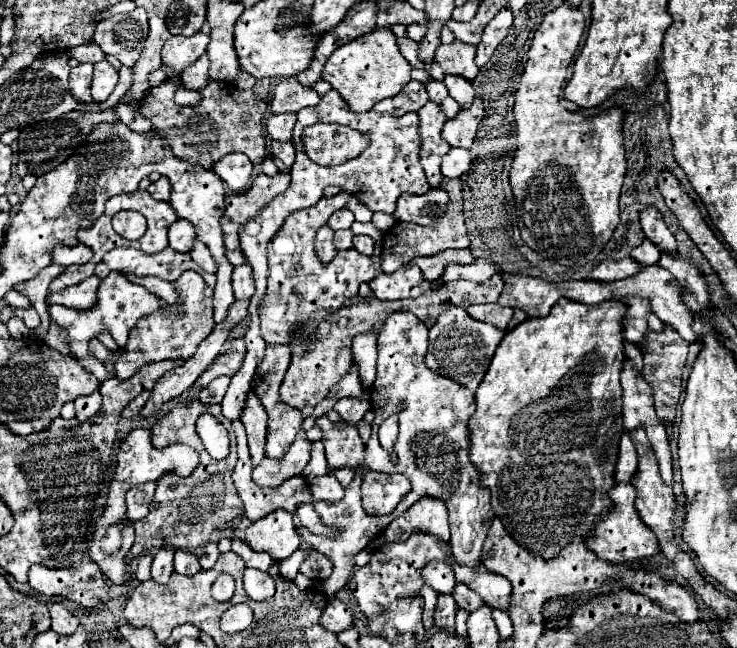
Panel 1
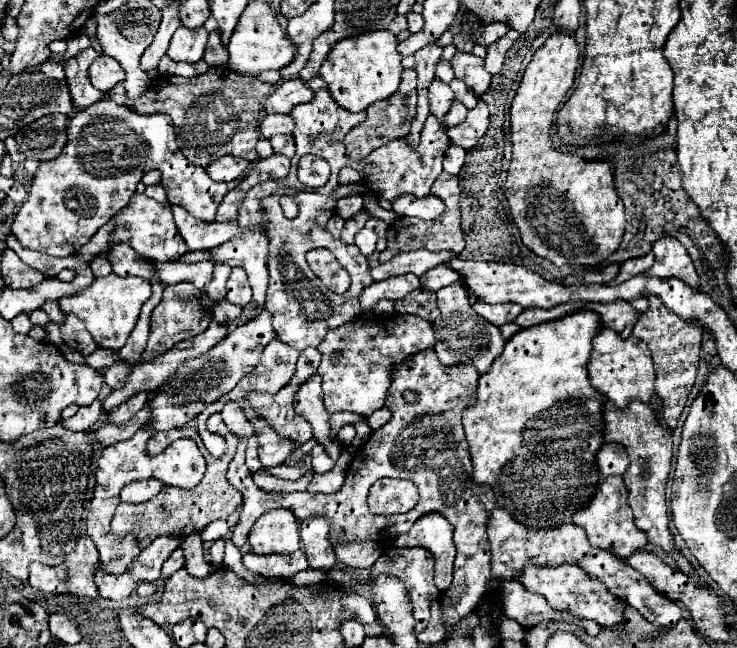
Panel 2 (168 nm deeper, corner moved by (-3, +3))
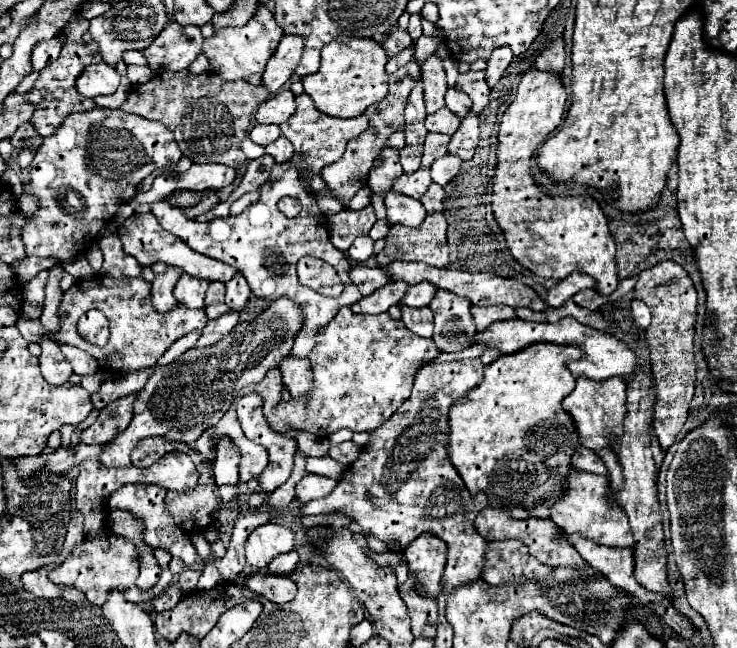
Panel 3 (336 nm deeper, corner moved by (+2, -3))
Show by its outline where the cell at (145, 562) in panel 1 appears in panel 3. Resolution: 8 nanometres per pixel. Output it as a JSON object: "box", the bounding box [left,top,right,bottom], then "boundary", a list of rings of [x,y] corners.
{"box":[49,529,173,605],"boundary":[[[105,529],[105,531],[101,533],[101,537],[85,539],[85,543],[77,545],[77,547],[71,551],[71,555],[69,555],[57,569],[53,569],[53,571],[49,573],[49,579],[51,579],[53,583],[73,585],[73,587],[81,589],[81,591],[87,595],[89,603],[93,603],[93,605],[103,605],[113,589],[117,589],[119,593],[123,593],[125,599],[131,601],[131,603],[151,601],[153,597],[157,597],[159,593],[163,593],[163,591],[167,589],[167,585],[171,583],[171,577],[173,577],[173,575],[169,573],[169,569],[167,569],[167,565],[169,565],[169,561],[171,561],[171,553],[165,551],[165,549],[153,549],[153,553],[155,553],[155,559],[157,559],[157,563],[159,563],[159,567],[161,567],[161,575],[159,575],[159,581],[157,581],[151,589],[147,589],[147,591],[139,589],[139,587],[135,585],[137,575],[139,575],[139,561],[137,561],[137,551],[135,551],[133,543],[129,543],[127,539],[115,537],[109,529]]]}

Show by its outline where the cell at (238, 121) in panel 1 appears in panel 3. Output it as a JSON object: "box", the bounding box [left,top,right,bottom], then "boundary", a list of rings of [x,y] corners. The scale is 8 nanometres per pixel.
{"box":[121,71,269,169],"boundary":[[[211,71],[201,75],[167,73],[153,77],[147,85],[133,87],[121,109],[145,119],[161,121],[169,131],[173,131],[181,153],[193,163],[223,163],[239,169],[247,163],[239,145],[249,137],[255,111],[269,95],[269,89],[263,85],[251,85],[243,79],[223,81]]]}

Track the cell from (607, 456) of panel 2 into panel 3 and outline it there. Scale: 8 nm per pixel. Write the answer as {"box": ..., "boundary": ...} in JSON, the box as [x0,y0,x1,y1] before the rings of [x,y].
{"box":[573,447,609,475],"boundary":[[[581,447],[581,451],[577,451],[577,455],[573,455],[573,467],[579,471],[587,471],[593,475],[609,475],[605,463],[599,459],[599,455],[595,455],[595,451]]]}

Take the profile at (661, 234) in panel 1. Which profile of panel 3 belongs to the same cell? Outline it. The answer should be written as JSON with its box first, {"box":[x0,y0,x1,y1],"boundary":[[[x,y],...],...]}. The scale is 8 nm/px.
{"box":[633,261,697,451],"boundary":[[[661,261],[645,269],[633,289],[633,297],[651,309],[651,325],[645,329],[645,343],[649,349],[651,373],[655,383],[655,435],[667,451],[689,413],[689,403],[695,389],[695,321],[697,321],[697,291],[687,271],[673,261]]]}

